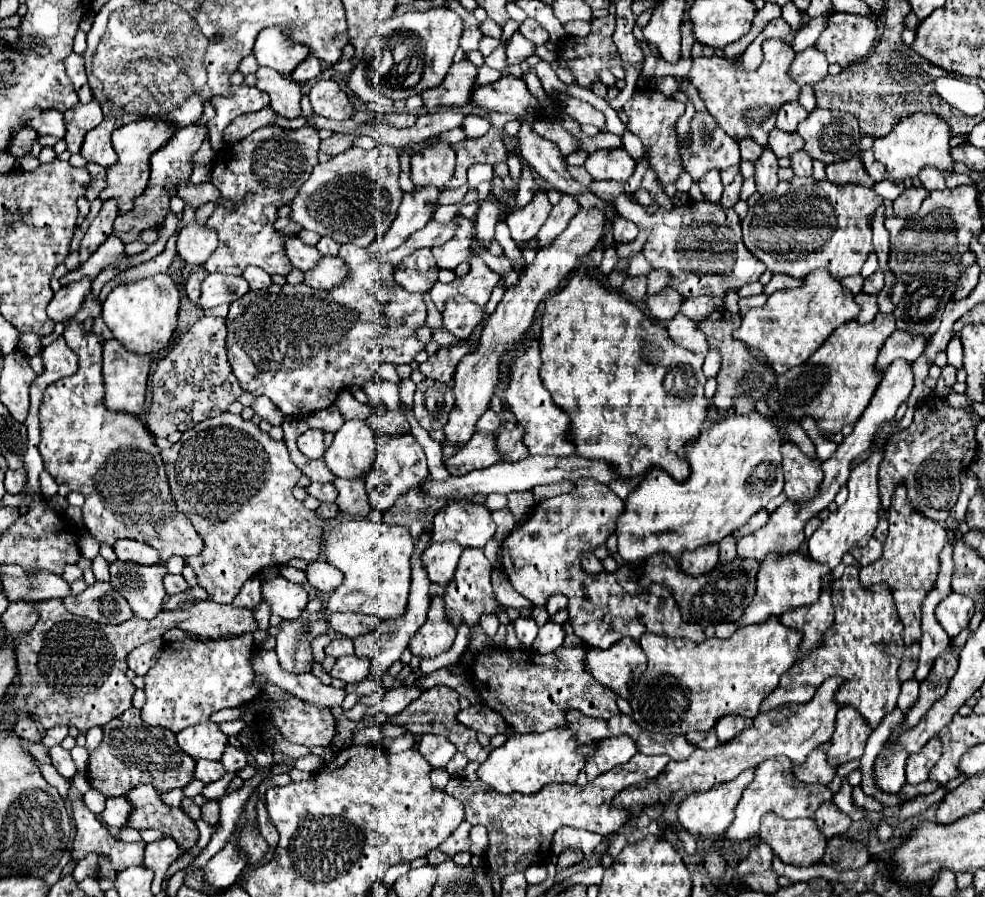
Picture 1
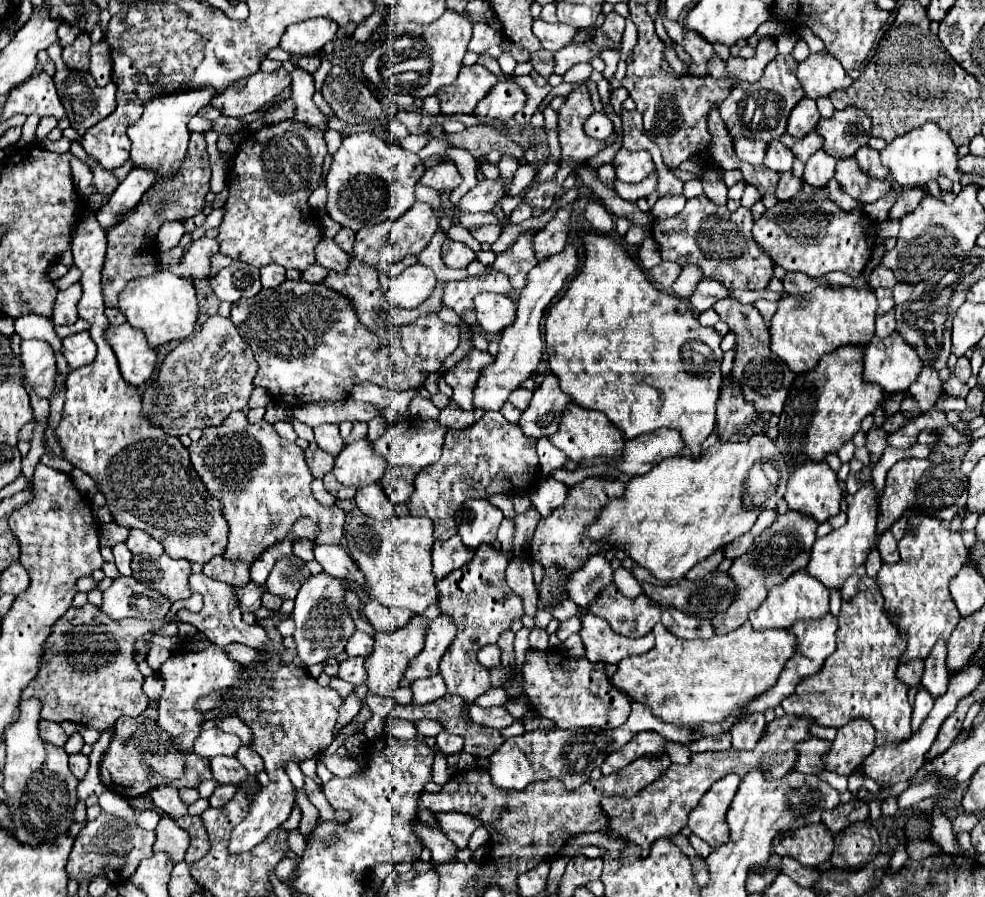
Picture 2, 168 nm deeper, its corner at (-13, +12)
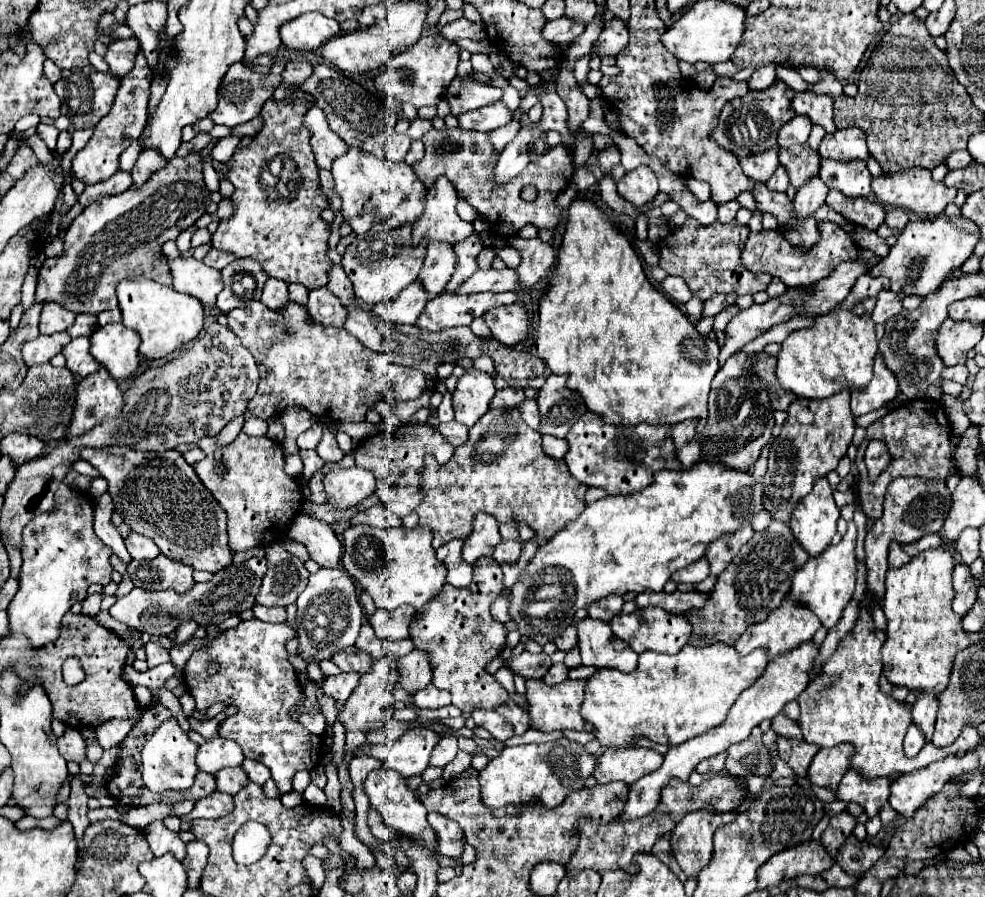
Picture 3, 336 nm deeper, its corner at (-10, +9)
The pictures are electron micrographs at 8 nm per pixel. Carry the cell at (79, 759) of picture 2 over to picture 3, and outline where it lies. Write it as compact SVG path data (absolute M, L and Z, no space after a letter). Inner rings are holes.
M71 776L71 798L67 800L67 806L69 806L69 818L67 820L73 824L79 844L81 844L83 830L89 826L89 818L87 818L89 796L87 796L85 788L87 788L87 784L81 780L81 776Z

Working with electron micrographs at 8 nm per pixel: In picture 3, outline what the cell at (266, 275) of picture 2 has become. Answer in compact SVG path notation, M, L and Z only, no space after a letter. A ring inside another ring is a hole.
M269 278L265 282L265 288L263 288L263 296L261 296L261 302L271 308L271 310L279 310L285 302L287 302L287 284L277 280L277 278Z

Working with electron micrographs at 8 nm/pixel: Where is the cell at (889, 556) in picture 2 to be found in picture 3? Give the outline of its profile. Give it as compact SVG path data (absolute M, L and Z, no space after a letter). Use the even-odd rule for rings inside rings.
M891 542L891 546L889 546L889 566L899 568L905 562L909 562L909 556L901 550L901 546L897 542Z

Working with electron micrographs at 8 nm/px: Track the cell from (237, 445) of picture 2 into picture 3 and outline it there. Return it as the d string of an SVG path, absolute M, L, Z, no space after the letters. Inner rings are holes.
M241 432L231 444L223 446L221 464L227 468L227 472L221 474L215 470L215 438L203 438L197 444L207 456L193 468L205 488L209 488L209 492L227 512L231 552L243 552L261 546L263 542L265 546L281 542L289 530L289 524L301 512L303 504L299 482L295 482L295 478L287 476L283 470L283 448L267 436L249 438Z

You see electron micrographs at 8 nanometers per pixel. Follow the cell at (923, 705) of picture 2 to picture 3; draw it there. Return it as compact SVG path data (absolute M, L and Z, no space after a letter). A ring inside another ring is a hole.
M911 724L909 730L907 730L907 736L905 736L905 744L903 744L905 746L905 754L907 756L915 756L921 750L923 744L925 744L923 732L915 724Z

